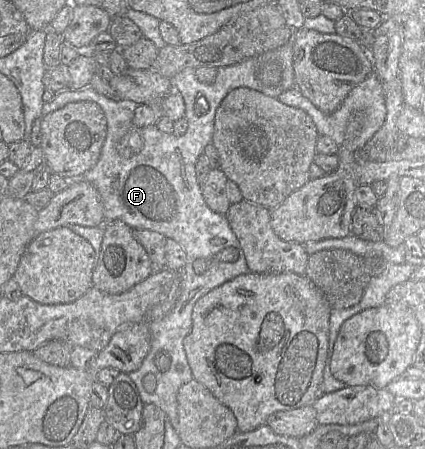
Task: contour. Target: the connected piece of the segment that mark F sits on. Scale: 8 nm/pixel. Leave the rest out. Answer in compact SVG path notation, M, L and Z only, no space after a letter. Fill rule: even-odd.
M252 57L234 65L218 67L216 78L210 84L197 79L196 68L186 68L174 75L170 79L172 90L179 92L184 99L185 119L188 124L187 131L182 136L164 133L155 125L143 128L135 126L134 106L138 104L110 99L96 92L91 86L59 91L52 101L42 106L43 116L77 101L93 101L101 107L107 120L106 138L97 163L77 180L89 182L99 192L105 223L122 221L132 229L157 231L166 238L174 239L186 253L185 265L181 270L181 295L167 315L160 320L149 322L151 330L149 353L139 369L128 374L135 383L142 402L145 405L155 404L160 407L177 433L179 428L177 394L182 385L194 379L183 346L184 338L192 330L194 305L212 289L236 276L250 272L239 241L226 216L208 207L196 178L197 159L204 148L212 142L215 113L219 104L235 88L245 87L259 91L285 105L303 110L311 117L319 135L327 136L338 146L356 152L380 129L386 118L384 89L375 72L370 73L363 82L356 85L335 112L325 114L295 87L282 92L280 82L276 86L262 85L257 79L258 64L258 59ZM200 97L208 103L208 111L204 115L196 115L194 111L195 103ZM351 116L361 117L361 131L357 136L362 137L357 141L345 140L345 131ZM227 247L238 250L235 261L225 262L219 259L219 254ZM160 352L166 353L171 358L171 367L168 371L160 371L155 364L156 354ZM148 374L153 374L156 379L153 392L147 392L143 386L143 379Z

